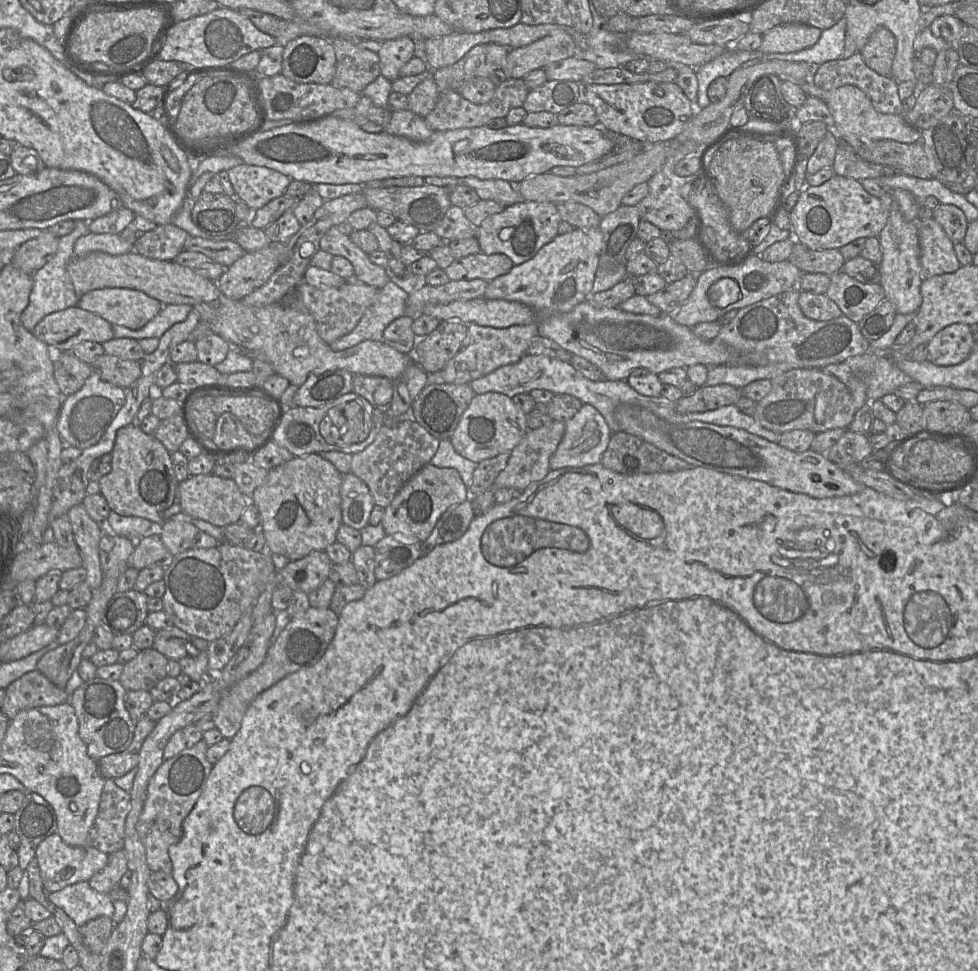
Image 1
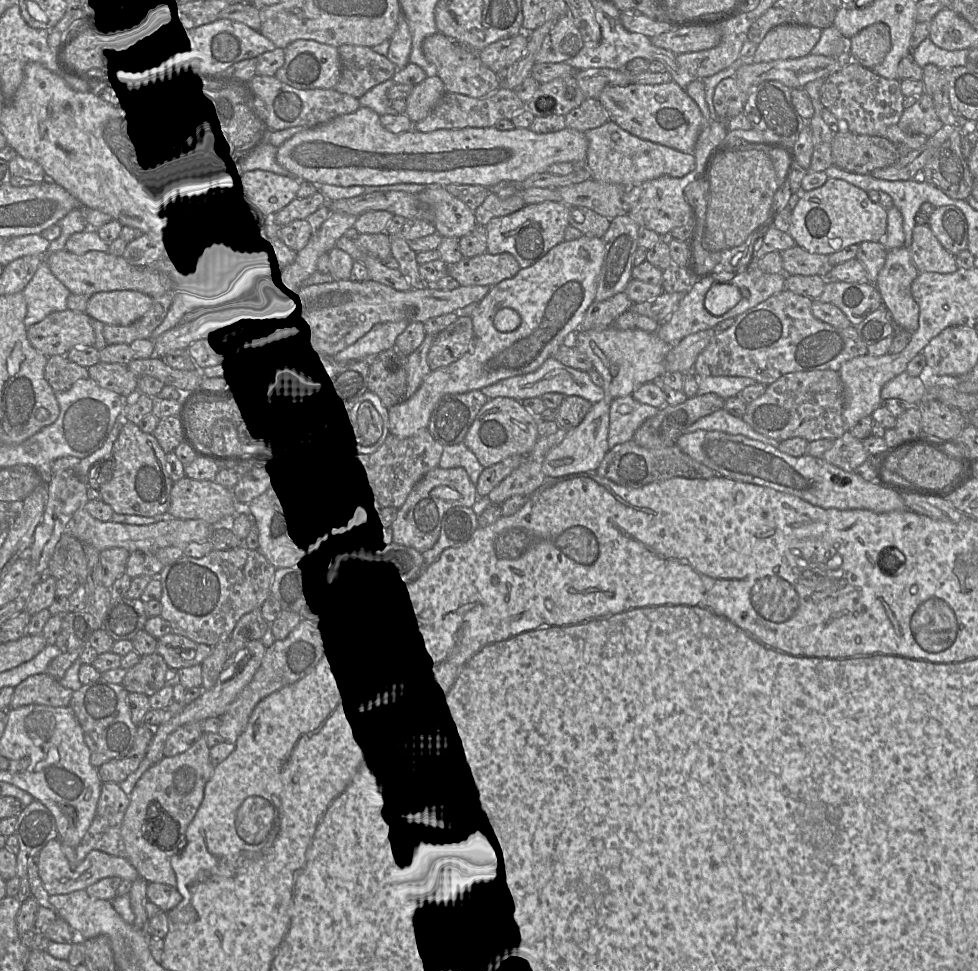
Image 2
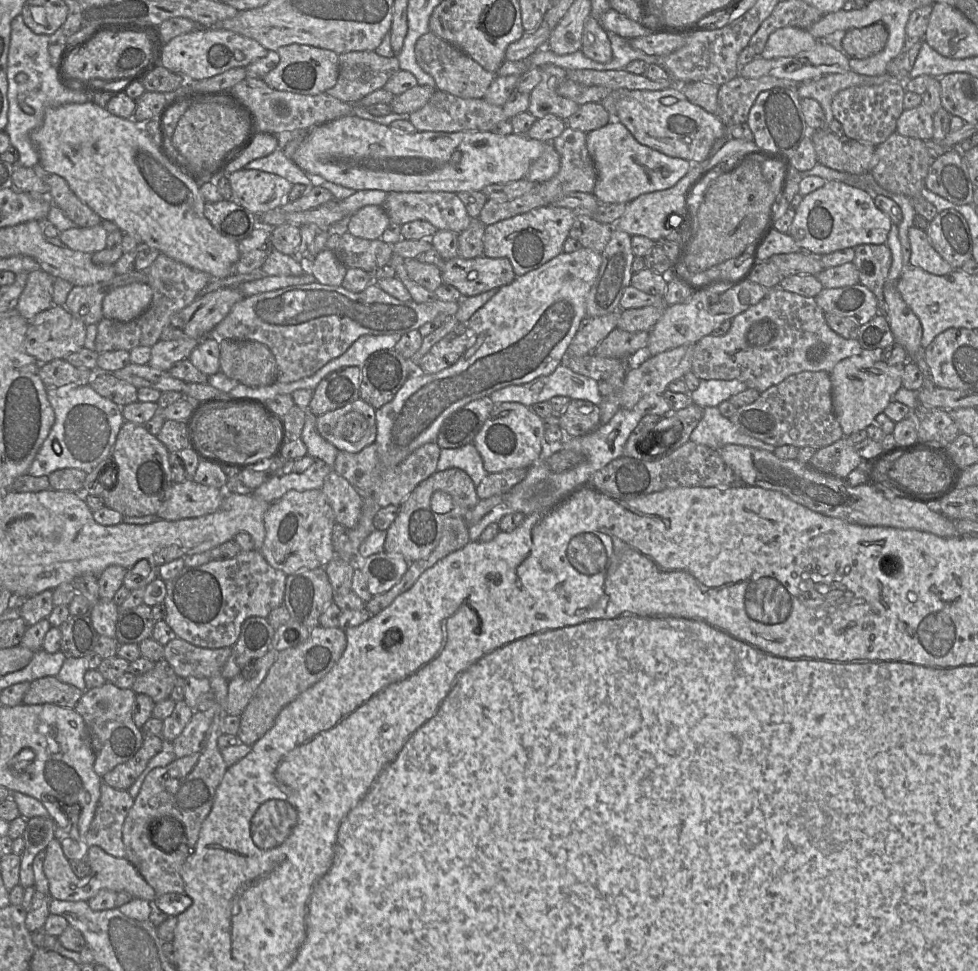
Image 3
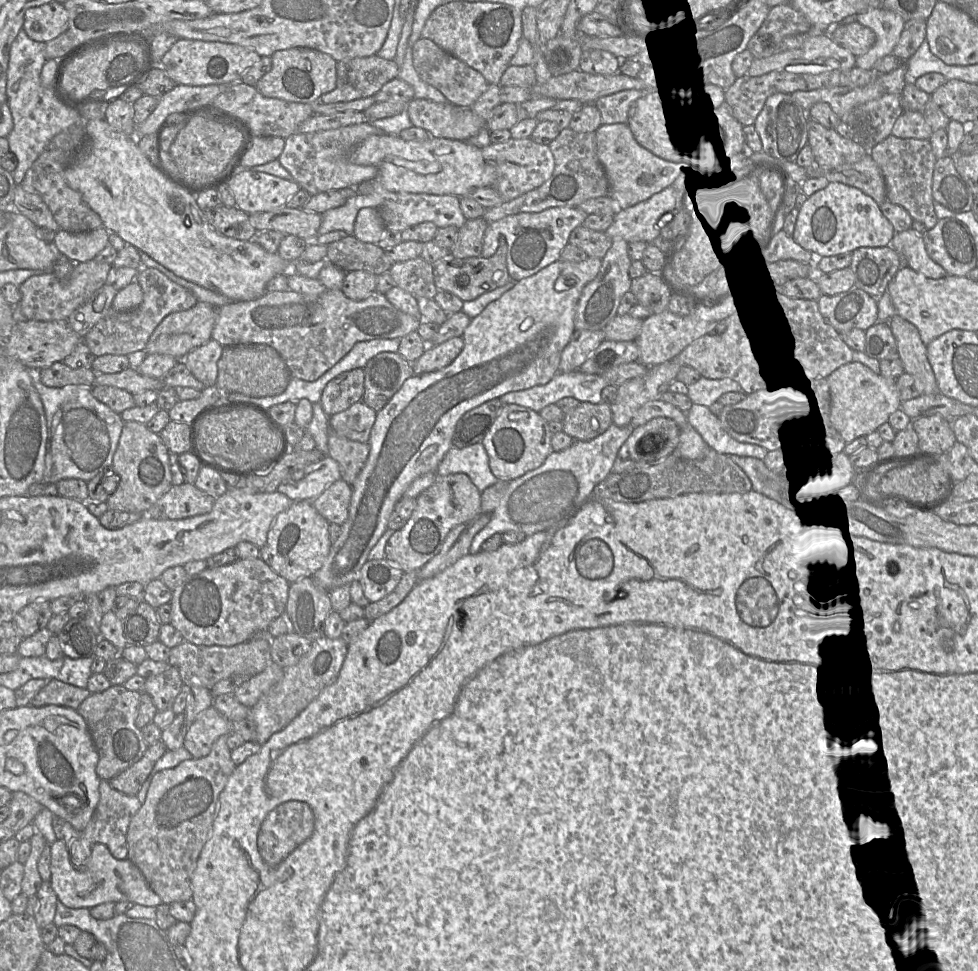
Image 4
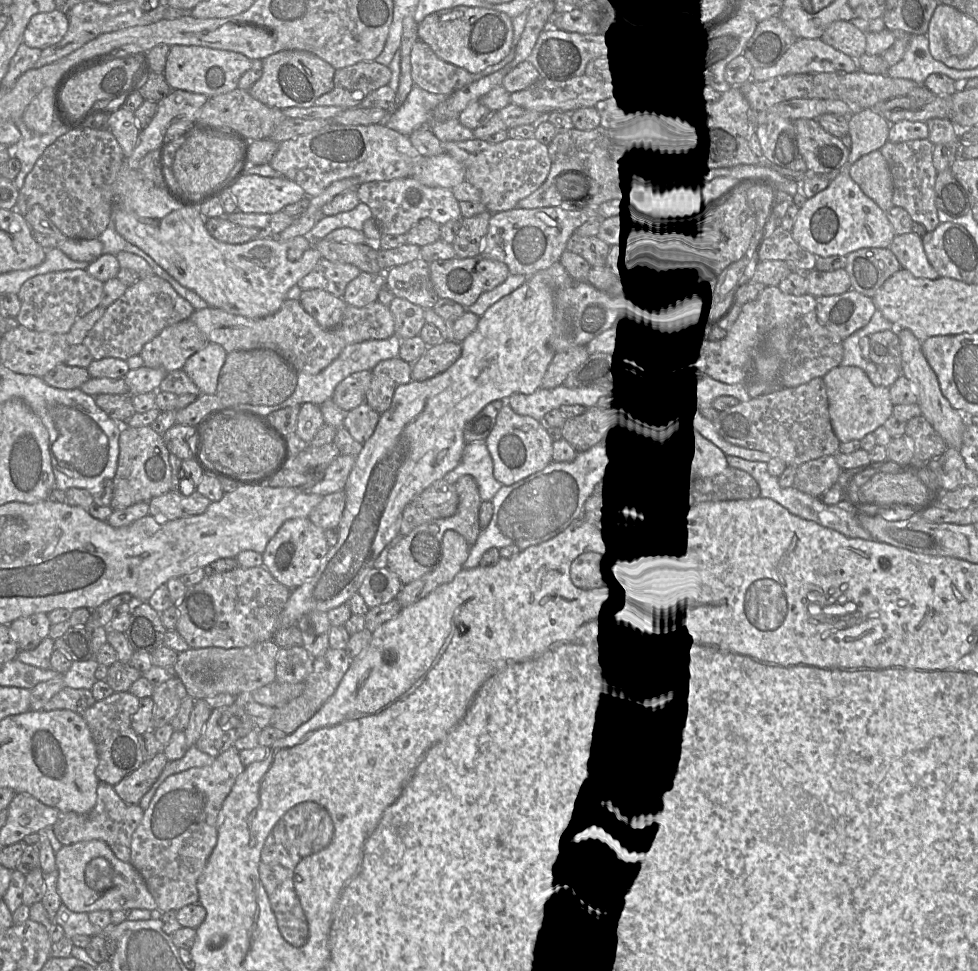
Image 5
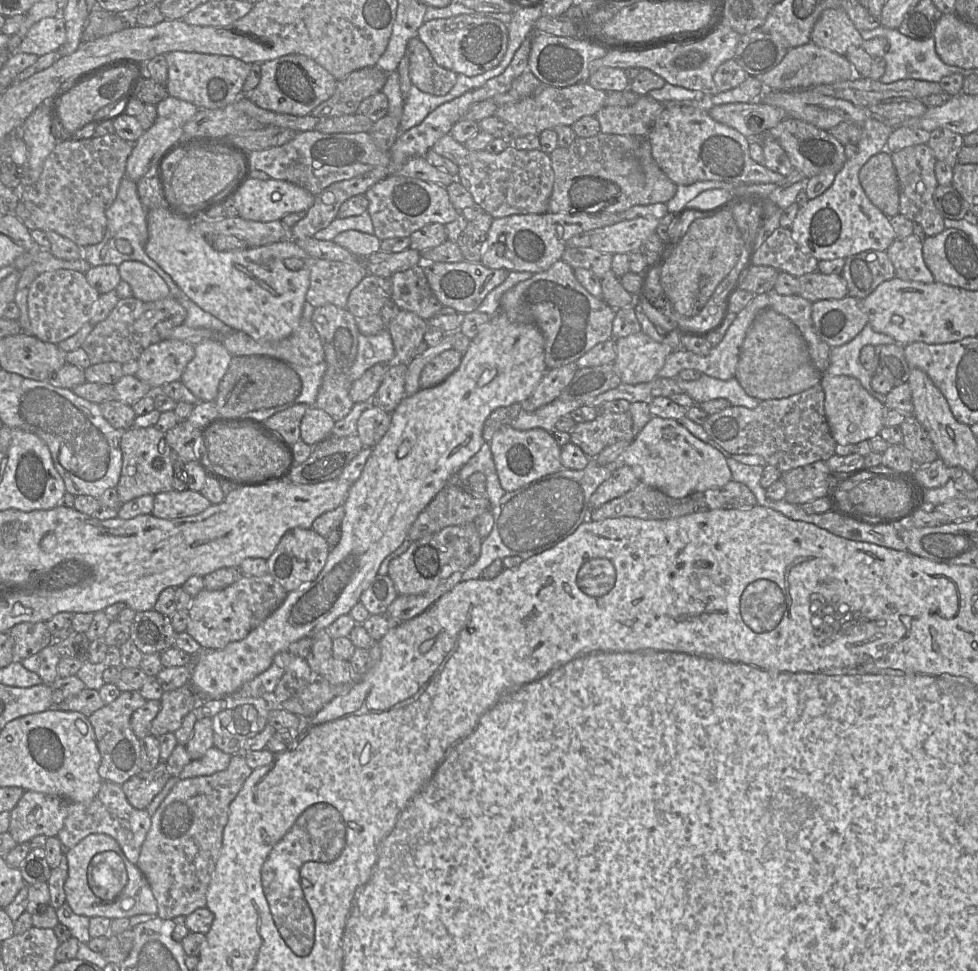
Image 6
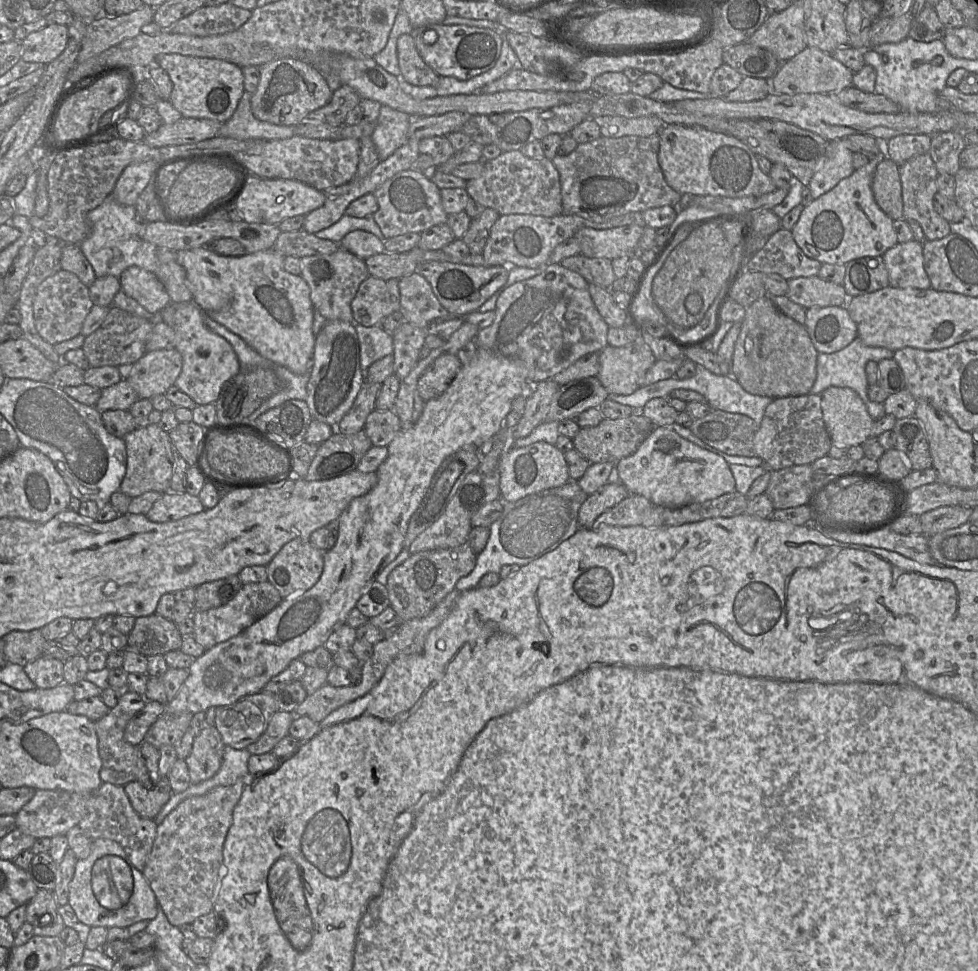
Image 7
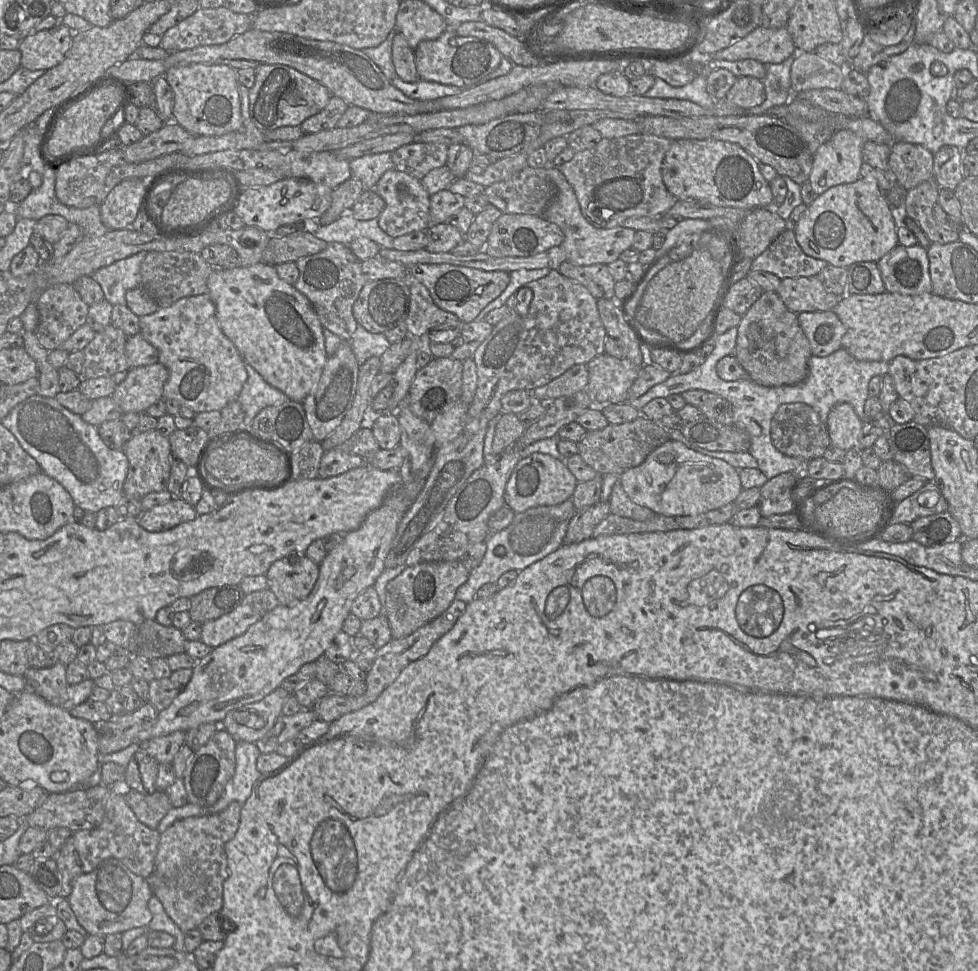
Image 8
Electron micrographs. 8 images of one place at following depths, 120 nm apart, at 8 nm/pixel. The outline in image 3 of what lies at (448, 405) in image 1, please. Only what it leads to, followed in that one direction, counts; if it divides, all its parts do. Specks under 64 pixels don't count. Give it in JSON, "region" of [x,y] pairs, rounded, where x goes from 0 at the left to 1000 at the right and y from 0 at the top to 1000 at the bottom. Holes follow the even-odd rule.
{"region":[[[497,408],[467,421],[454,433],[445,455],[450,461],[457,462],[484,456],[506,418]]]}

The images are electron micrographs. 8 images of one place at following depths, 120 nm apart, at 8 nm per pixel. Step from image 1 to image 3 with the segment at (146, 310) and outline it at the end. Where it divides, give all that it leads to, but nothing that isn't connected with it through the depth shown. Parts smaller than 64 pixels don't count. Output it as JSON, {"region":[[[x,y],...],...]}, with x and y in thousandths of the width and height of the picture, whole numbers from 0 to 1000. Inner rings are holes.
{"region":[[[135,291],[113,299],[104,310],[106,327],[124,332],[143,325],[155,310],[155,298],[150,291]]]}

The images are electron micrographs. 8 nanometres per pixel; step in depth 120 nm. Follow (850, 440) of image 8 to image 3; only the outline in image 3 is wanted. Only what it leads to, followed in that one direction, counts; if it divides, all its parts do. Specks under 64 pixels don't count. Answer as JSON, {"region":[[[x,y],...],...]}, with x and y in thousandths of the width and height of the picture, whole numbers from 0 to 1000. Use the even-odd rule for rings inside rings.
{"region":[[[880,367],[864,369],[853,377],[849,383],[852,421],[863,449],[868,450],[871,446],[885,442],[893,437],[898,426],[904,425],[905,420],[913,413],[914,406],[922,399],[922,386],[923,376],[910,377],[902,371],[895,373],[891,370],[883,370]]]}

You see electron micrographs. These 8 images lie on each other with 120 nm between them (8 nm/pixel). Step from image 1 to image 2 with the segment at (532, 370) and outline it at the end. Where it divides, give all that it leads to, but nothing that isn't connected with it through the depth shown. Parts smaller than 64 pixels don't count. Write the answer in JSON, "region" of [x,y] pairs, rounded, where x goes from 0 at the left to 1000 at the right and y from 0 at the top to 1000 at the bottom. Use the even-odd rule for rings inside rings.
{"region":[[[564,368],[559,370],[546,383],[511,391],[493,400],[492,404],[499,411],[518,409],[530,413],[546,409],[550,410],[563,404],[573,405],[578,408],[592,408],[603,413],[605,416],[615,413],[618,409],[617,400],[608,396],[600,383],[579,377]],[[645,407],[627,412],[621,452],[623,461],[645,453],[655,437],[672,425],[670,419],[654,415]]]}

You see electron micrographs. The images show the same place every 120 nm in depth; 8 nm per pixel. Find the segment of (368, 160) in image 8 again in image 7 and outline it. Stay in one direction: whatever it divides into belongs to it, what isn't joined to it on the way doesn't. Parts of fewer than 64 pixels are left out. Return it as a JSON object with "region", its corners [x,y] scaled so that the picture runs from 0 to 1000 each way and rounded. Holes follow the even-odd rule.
{"region":[[[396,108],[390,109],[389,118],[379,140],[389,166],[397,163],[416,146],[421,123],[413,115]]]}

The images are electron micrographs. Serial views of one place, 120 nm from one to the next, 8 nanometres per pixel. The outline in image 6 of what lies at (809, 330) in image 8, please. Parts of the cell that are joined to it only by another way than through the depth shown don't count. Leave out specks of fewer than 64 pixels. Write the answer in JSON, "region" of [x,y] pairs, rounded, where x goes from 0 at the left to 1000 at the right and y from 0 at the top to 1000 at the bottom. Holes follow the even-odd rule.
{"region":[[[866,304],[861,308],[837,309],[830,314],[830,331],[835,345],[849,357],[869,352],[888,333],[888,325],[881,319],[879,309]]]}

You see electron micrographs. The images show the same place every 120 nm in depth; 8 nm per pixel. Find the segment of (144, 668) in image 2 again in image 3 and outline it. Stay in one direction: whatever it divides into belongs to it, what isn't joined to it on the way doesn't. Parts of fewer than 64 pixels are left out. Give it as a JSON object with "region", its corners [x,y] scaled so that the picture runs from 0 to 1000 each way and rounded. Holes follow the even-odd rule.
{"region":[[[167,678],[158,683],[156,689],[139,696],[134,710],[139,715],[151,716],[160,725],[174,718],[181,697],[175,685]]]}

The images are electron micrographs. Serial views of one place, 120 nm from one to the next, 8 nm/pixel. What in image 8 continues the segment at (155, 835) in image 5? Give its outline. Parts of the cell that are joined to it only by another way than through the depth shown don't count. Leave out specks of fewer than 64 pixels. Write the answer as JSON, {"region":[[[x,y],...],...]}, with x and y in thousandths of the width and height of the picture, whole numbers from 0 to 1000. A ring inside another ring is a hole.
{"region":[[[239,825],[224,837],[181,844],[164,859],[158,894],[150,906],[153,908],[156,922],[164,927],[170,940],[188,961],[200,957],[215,941],[225,939],[228,933],[228,910],[233,902],[230,869],[242,858],[246,830]]]}

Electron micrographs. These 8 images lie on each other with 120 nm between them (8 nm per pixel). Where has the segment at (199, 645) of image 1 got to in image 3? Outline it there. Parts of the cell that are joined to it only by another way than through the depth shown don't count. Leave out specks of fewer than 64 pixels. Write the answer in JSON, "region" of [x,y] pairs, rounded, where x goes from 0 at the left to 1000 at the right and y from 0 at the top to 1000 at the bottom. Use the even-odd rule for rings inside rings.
{"region":[[[180,655],[168,664],[168,678],[182,697],[215,698],[226,693],[236,666],[209,667]]]}

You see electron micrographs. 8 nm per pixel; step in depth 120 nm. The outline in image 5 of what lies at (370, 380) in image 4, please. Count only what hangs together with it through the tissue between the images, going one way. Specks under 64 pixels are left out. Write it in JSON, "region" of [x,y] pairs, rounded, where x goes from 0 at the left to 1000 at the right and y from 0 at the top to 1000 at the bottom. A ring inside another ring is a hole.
{"region":[[[406,368],[388,373],[379,383],[374,415],[391,426],[399,420],[404,402],[422,391],[421,375]]]}

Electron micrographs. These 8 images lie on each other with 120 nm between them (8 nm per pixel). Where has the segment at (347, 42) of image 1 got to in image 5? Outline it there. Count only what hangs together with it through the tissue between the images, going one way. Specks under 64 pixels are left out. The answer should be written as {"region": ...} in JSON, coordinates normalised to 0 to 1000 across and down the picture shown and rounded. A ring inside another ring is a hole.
{"region":[[[383,62],[343,71],[340,92],[325,100],[321,108],[366,111],[379,95],[396,88],[399,80],[399,70]]]}

